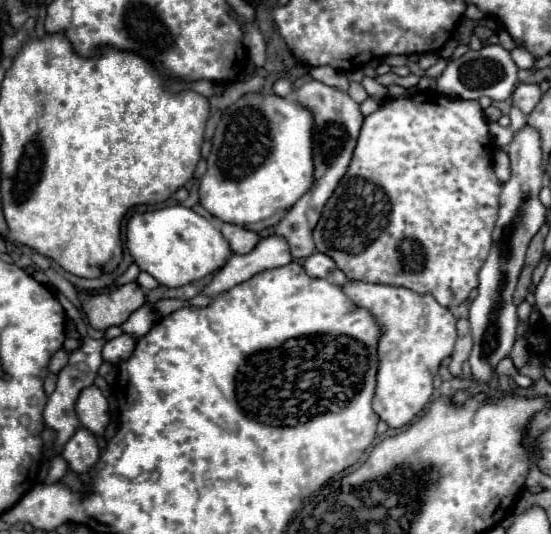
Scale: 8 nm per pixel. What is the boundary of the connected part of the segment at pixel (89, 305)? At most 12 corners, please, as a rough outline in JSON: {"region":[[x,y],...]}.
{"region":[[138,282],[98,296],[80,294],[90,326],[120,326],[146,304]]}

